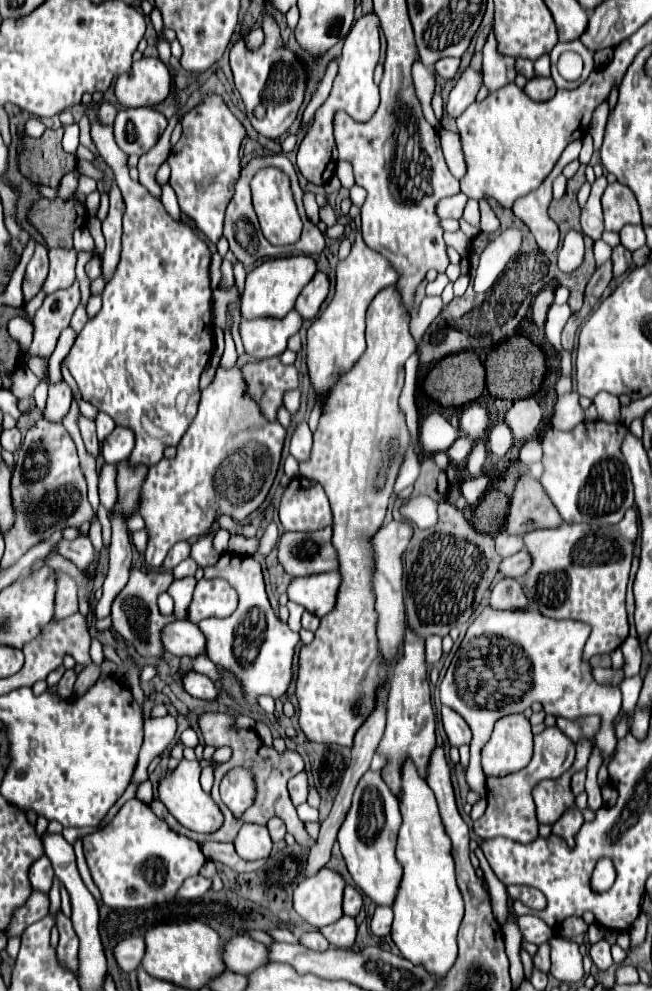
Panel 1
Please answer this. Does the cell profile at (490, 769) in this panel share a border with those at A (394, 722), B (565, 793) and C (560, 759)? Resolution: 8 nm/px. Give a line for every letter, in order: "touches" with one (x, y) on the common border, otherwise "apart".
A: apart
B: apart
C: touches (519, 769)

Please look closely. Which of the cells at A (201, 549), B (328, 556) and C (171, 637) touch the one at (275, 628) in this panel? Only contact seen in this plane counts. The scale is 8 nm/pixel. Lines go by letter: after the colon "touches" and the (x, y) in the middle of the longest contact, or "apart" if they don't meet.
A: touches (216, 562)
B: apart
C: touches (202, 635)

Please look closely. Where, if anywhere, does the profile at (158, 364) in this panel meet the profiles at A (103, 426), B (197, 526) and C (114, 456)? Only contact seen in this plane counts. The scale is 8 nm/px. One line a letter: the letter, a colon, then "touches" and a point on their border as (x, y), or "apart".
A: touches (109, 416)
B: touches (192, 420)
C: touches (131, 432)

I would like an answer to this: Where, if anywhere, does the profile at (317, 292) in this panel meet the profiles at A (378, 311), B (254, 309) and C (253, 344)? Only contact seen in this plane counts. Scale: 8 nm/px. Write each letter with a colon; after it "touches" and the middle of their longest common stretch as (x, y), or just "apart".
A: apart
B: touches (301, 289)
C: touches (298, 313)

